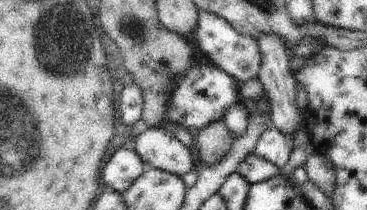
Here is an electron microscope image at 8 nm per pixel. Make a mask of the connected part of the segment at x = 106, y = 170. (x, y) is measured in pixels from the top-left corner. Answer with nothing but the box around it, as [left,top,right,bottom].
[100,148,146,194]

